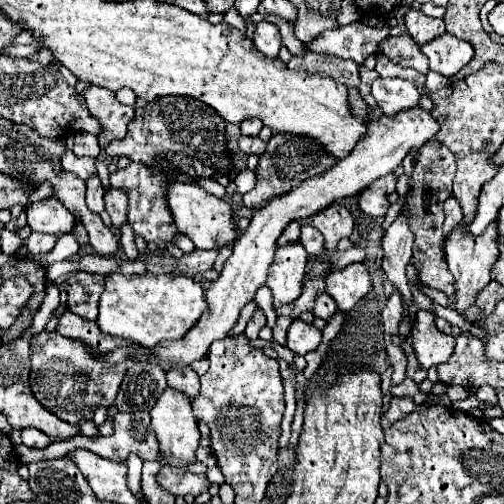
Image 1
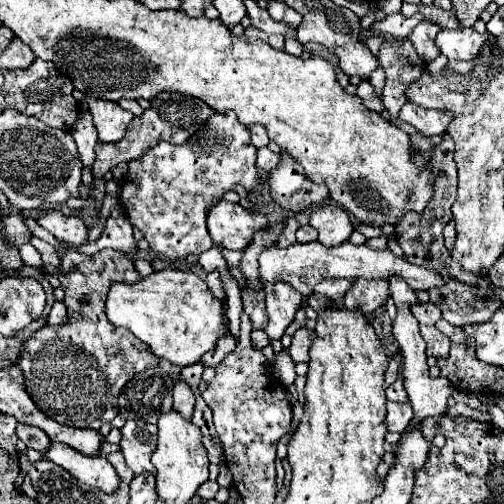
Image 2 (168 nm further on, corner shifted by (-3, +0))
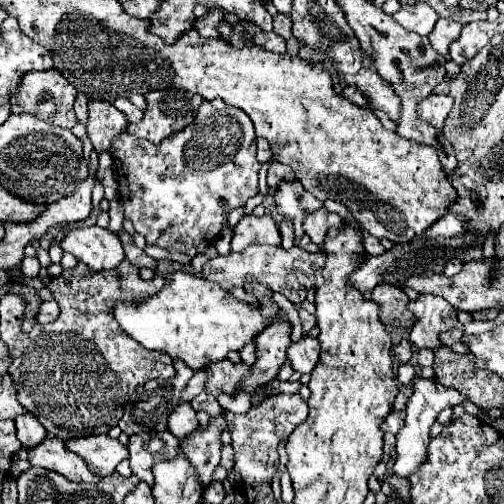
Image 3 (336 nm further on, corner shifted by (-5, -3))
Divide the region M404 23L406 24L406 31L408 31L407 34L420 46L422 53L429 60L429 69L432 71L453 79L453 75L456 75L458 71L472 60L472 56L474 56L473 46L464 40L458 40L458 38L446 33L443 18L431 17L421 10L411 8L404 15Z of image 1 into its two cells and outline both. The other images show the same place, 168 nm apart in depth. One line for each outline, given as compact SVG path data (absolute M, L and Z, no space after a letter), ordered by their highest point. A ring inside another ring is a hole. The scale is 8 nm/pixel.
M411 8L404 15L406 31L417 45L422 46L430 41L435 41L436 37L441 37L445 32L443 18L435 18L426 15L421 10Z
M446 32L441 37L436 37L435 41L420 46L420 49L429 60L429 69L450 79L474 56L470 43L458 40Z

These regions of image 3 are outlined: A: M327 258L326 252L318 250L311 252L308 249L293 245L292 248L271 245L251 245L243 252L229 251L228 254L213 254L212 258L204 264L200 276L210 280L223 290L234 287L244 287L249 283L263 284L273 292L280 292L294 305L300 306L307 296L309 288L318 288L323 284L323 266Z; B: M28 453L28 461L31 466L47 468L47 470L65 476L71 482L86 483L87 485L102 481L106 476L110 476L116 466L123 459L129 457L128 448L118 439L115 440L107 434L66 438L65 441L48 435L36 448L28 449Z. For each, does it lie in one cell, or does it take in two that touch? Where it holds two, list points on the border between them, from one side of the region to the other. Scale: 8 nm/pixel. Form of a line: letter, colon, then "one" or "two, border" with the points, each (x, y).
A: one
B: two, border (64, 441), (63, 443), (78, 455), (95, 474), (104, 477)

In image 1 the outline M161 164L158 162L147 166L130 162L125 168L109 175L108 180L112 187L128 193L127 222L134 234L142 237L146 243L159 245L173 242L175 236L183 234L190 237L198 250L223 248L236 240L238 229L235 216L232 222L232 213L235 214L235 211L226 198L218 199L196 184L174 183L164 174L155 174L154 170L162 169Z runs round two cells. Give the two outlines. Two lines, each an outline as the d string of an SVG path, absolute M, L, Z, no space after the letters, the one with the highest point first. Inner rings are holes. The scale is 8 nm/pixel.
M130 162L125 168L110 173L108 180L112 187L128 193L127 222L134 230L134 234L142 237L146 243L164 245L166 242L173 242L173 238L179 235L179 231L166 202L167 185L171 184L172 180L164 174L154 173L154 170L162 169L161 164L158 162L147 166L139 162Z
M172 181L171 184L167 185L166 202L179 234L190 237L196 246L195 249L223 248L223 246L236 240L238 229L235 216L232 222L232 213L235 214L235 211L231 204L226 201L226 198L218 199L196 184L174 183Z

